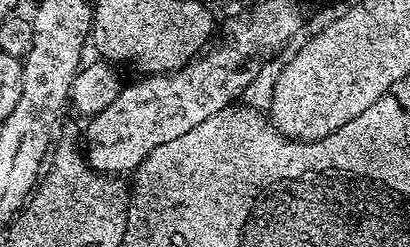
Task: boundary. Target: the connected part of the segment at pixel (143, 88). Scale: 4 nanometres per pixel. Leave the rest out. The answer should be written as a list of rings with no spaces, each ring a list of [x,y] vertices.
[[[167,73],[148,74],[139,80],[143,81],[126,84],[124,89],[118,93],[117,98],[113,99],[113,103],[88,120],[85,133],[87,147],[85,156],[91,168],[100,173],[127,175],[134,172],[154,148],[185,135],[186,132],[209,119],[209,116],[217,113],[216,109],[191,109],[191,113],[187,113],[187,105],[171,105],[169,103],[171,99],[167,95]]]

